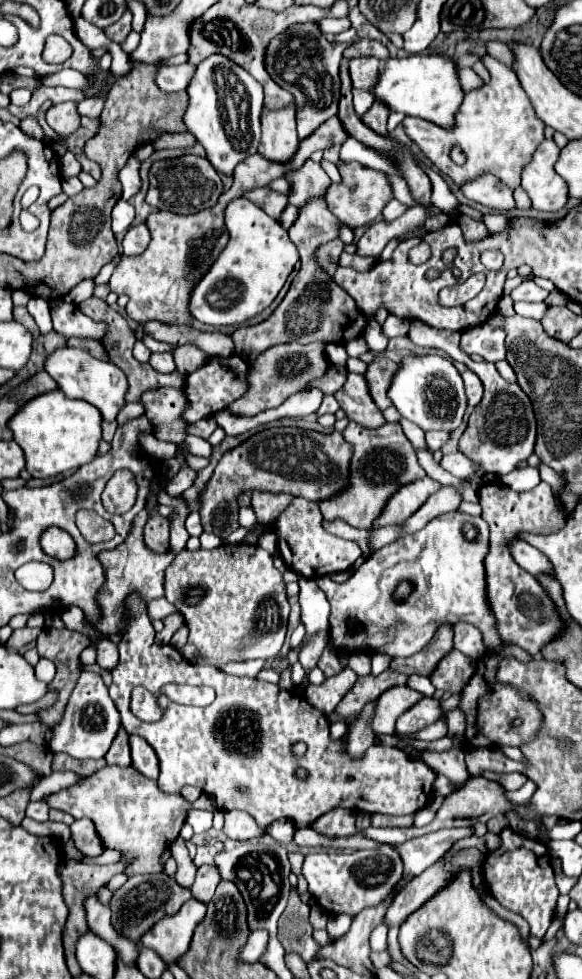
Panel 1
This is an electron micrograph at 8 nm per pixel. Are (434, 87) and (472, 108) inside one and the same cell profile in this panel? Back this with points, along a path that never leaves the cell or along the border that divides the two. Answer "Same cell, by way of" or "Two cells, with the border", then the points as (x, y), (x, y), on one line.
Two cells, with the border (407, 116), (426, 119), (431, 121), (431, 123), (435, 123), (436, 126), (442, 127), (444, 130), (454, 130), (455, 119), (465, 100), (466, 92)

